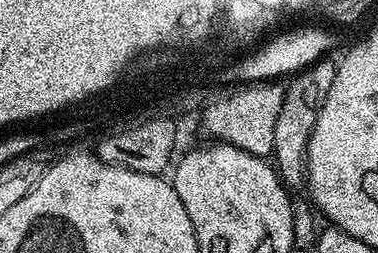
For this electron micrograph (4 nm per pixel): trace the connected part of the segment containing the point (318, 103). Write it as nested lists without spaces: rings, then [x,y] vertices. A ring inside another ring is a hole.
[[[329,58],[320,59],[316,64],[296,73],[288,81],[285,88],[283,110],[279,112],[279,119],[275,122],[275,142],[273,143],[272,163],[277,175],[286,189],[294,190],[306,183],[305,155],[311,134],[315,130],[315,122],[323,110],[323,102],[327,102],[327,94],[331,94],[331,82],[335,82],[337,64]]]

